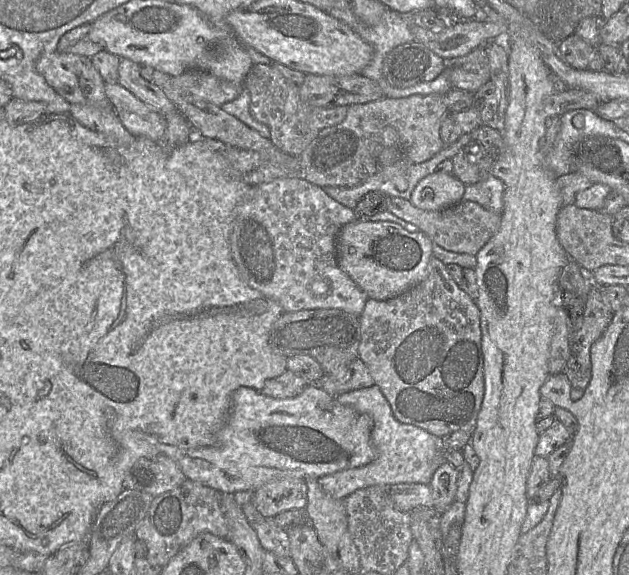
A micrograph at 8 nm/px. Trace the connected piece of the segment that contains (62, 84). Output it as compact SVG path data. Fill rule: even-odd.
M55 51L42 55L36 62L36 71L70 104L82 104L97 108L109 108L112 104L105 93L105 81L90 58L72 53Z

